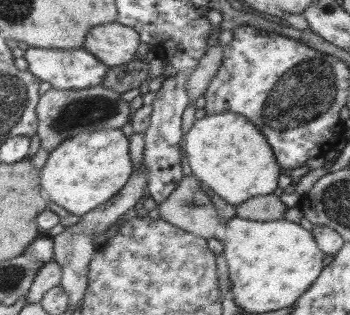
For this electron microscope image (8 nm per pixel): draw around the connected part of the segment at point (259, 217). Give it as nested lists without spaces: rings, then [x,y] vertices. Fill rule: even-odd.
[[[275,194],[257,195],[235,206],[237,217],[251,221],[275,221],[283,218],[287,210]]]

